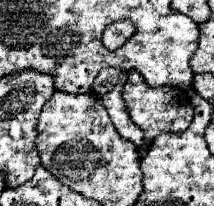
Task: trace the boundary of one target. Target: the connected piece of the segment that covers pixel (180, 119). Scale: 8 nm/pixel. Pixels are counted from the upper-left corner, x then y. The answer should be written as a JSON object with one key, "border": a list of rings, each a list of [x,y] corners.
{"border":[[[130,72],[128,82],[124,84],[124,90],[122,90],[122,98],[126,104],[128,116],[132,118],[132,122],[138,128],[144,130],[148,140],[154,140],[162,132],[184,132],[194,118],[194,108],[190,104],[190,96],[184,90],[172,88],[172,86],[150,88],[142,80],[142,76],[138,76],[136,72]]]}

